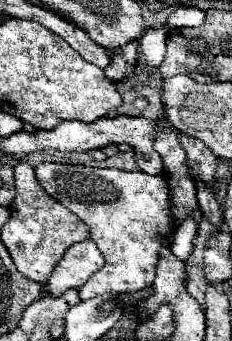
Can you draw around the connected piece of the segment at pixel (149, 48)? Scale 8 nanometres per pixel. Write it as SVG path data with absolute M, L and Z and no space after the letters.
M149 26L139 40L137 62L145 62L147 66L159 66L165 58L165 40L167 30L163 26Z

